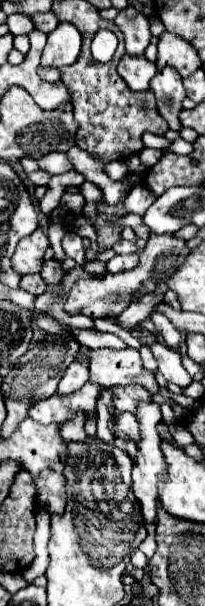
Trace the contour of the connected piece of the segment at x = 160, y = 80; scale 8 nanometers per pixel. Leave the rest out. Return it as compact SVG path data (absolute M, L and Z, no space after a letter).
M163 67L151 79L151 89L157 97L159 113L167 119L173 131L181 131L181 121L177 115L181 111L181 101L187 97L181 83L181 75L177 75L177 71L173 71L171 67Z

